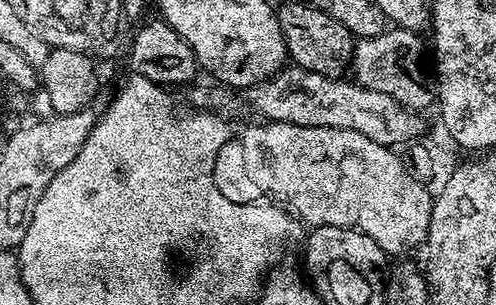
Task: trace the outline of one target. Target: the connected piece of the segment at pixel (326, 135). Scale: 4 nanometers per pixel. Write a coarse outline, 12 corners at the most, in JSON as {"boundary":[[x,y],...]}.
{"boundary":[[258,123],[243,168],[300,225],[391,258],[433,192],[357,130]]}

